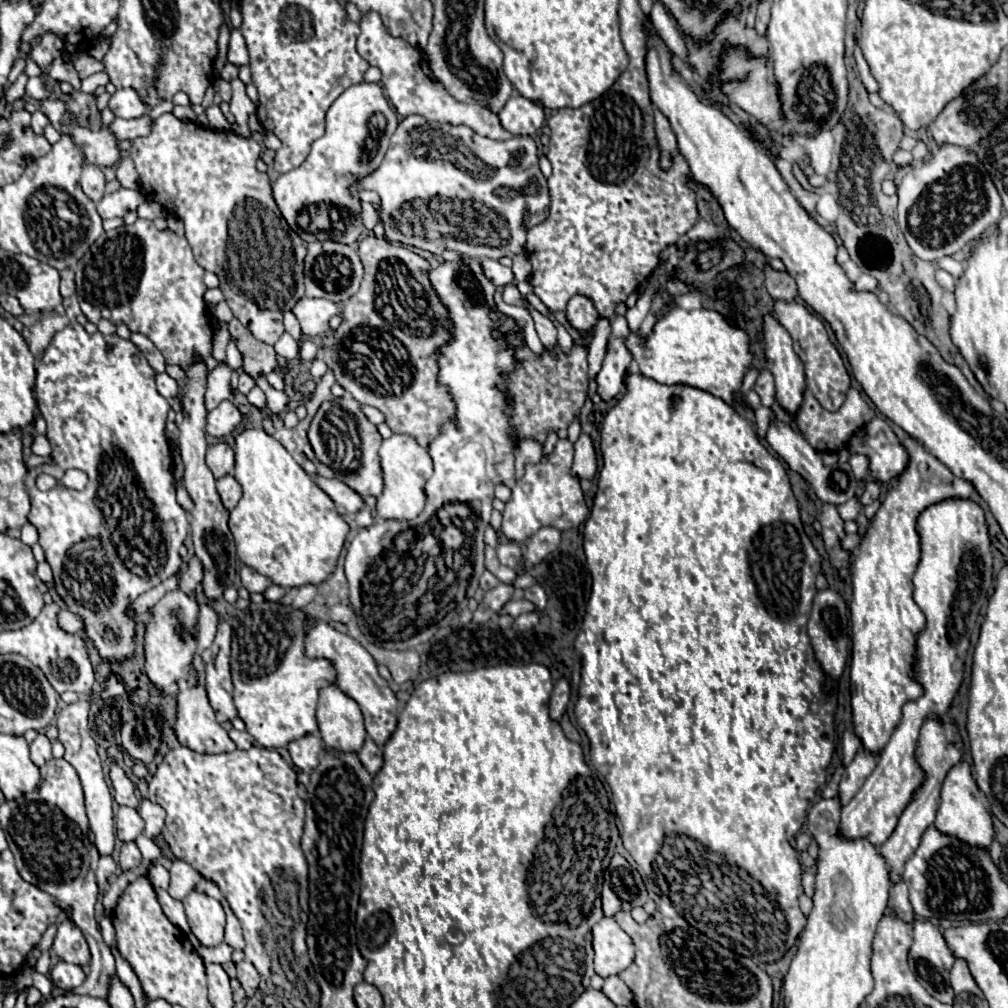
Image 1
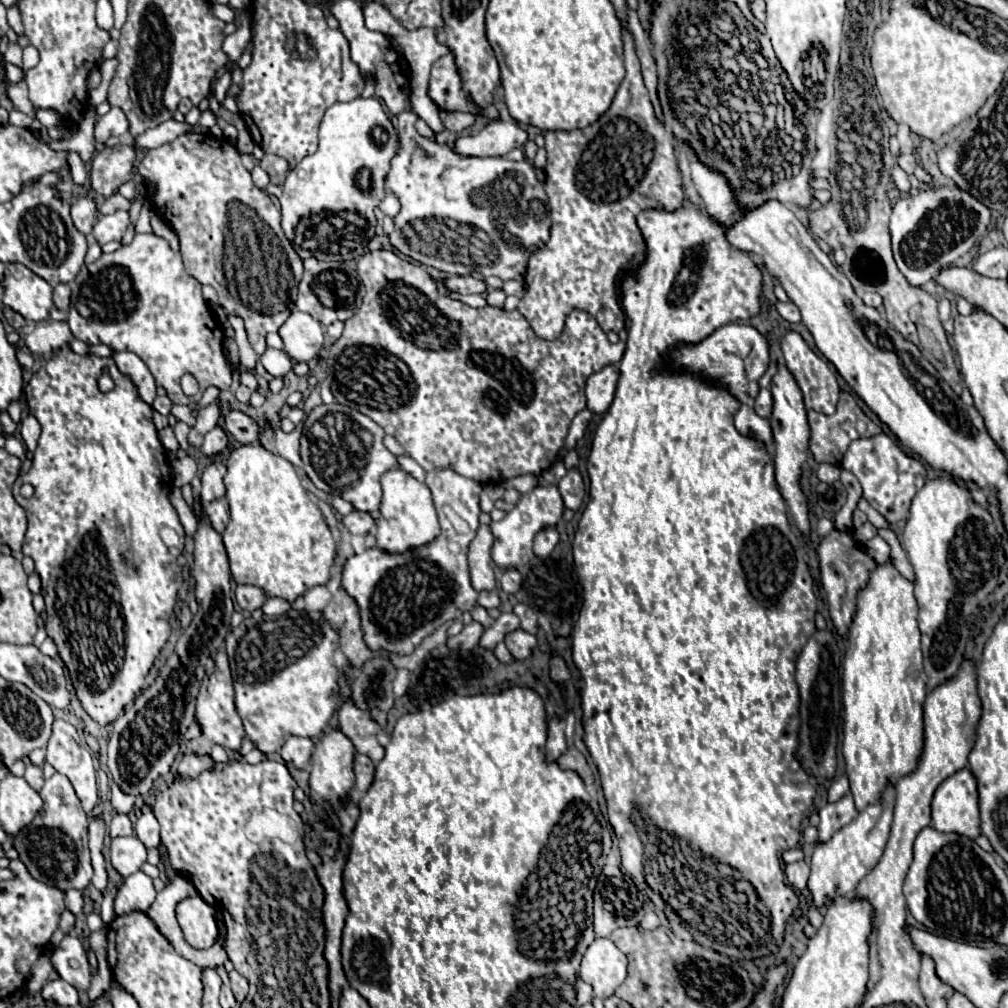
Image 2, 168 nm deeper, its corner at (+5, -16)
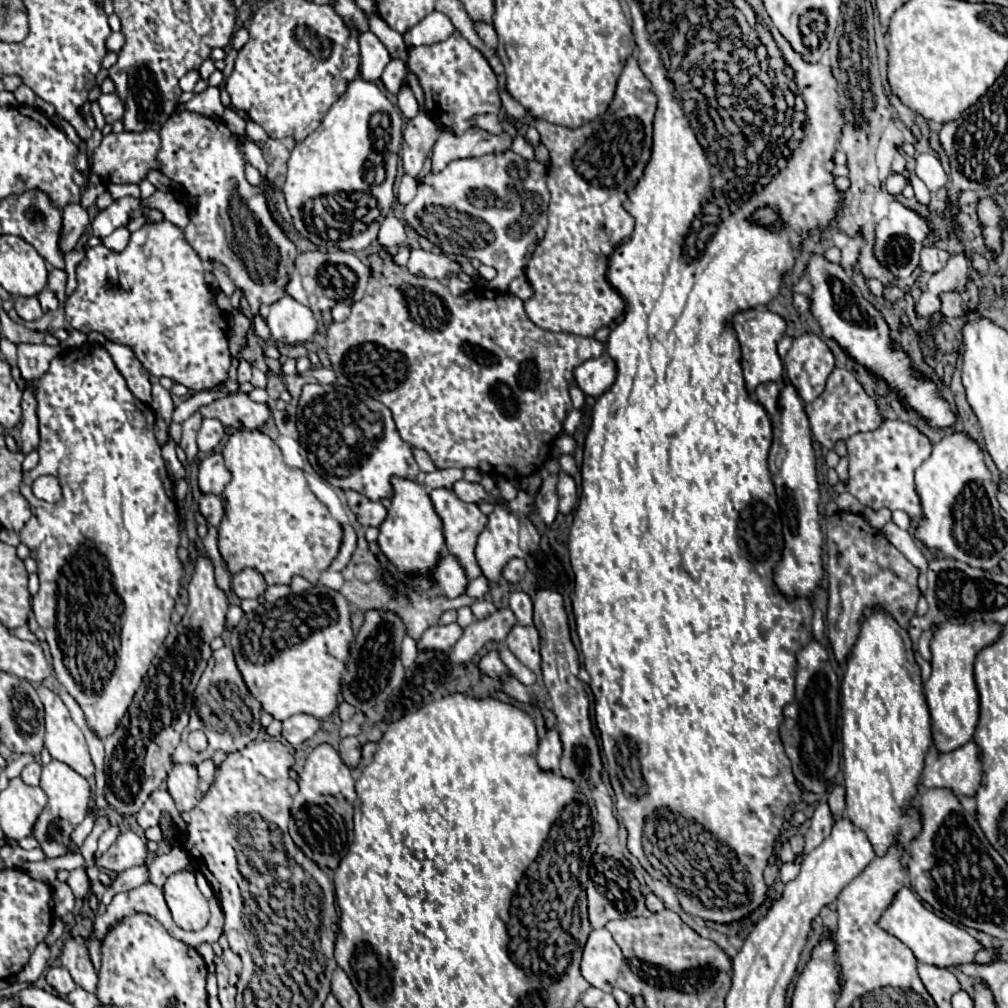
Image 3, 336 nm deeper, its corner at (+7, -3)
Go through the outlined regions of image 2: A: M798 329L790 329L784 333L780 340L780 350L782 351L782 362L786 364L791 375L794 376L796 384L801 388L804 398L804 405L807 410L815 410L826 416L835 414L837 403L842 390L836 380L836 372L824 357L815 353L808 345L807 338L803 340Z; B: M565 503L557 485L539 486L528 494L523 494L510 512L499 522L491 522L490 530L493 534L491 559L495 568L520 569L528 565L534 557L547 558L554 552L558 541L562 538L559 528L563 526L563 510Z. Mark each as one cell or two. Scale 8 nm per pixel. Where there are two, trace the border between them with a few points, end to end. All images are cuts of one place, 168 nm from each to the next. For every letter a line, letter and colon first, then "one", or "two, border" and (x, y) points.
A: one
B: two, border (558, 529), (555, 527), (544, 528), (533, 538), (531, 551), (534, 556)

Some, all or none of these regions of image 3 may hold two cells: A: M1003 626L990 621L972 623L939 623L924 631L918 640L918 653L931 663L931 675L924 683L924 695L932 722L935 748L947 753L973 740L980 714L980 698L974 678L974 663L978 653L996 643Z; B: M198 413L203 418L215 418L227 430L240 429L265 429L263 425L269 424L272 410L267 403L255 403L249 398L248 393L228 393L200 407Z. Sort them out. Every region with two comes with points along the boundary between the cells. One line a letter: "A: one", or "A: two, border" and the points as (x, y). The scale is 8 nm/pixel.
A: two, border (932, 629), (929, 644), (930, 660)
B: one

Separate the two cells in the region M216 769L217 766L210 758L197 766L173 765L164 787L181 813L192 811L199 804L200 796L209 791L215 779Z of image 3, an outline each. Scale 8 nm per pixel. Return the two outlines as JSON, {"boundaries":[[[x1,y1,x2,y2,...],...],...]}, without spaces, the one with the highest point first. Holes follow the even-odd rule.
{"boundaries":[[[208,759,200,763,196,766,196,770,198,772,198,792,200,796,204,795,208,789,210,789,213,780,215,779,215,773,217,766,214,765,214,761,212,759]],[[174,764,168,773,164,787,181,813,192,811,199,804,197,775,196,766,190,764]]]}

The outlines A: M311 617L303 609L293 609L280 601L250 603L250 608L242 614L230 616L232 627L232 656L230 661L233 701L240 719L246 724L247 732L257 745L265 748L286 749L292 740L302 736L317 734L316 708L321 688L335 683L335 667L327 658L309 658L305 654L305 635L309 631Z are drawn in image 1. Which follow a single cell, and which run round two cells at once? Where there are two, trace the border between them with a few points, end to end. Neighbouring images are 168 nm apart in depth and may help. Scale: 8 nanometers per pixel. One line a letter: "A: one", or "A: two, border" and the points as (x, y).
A: one

